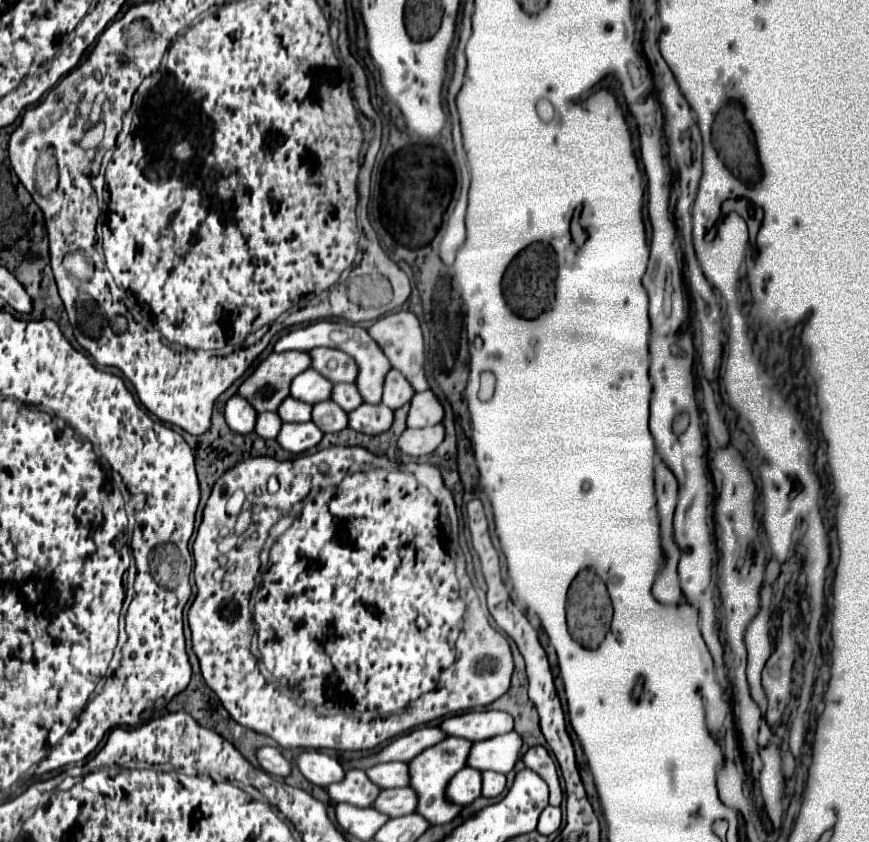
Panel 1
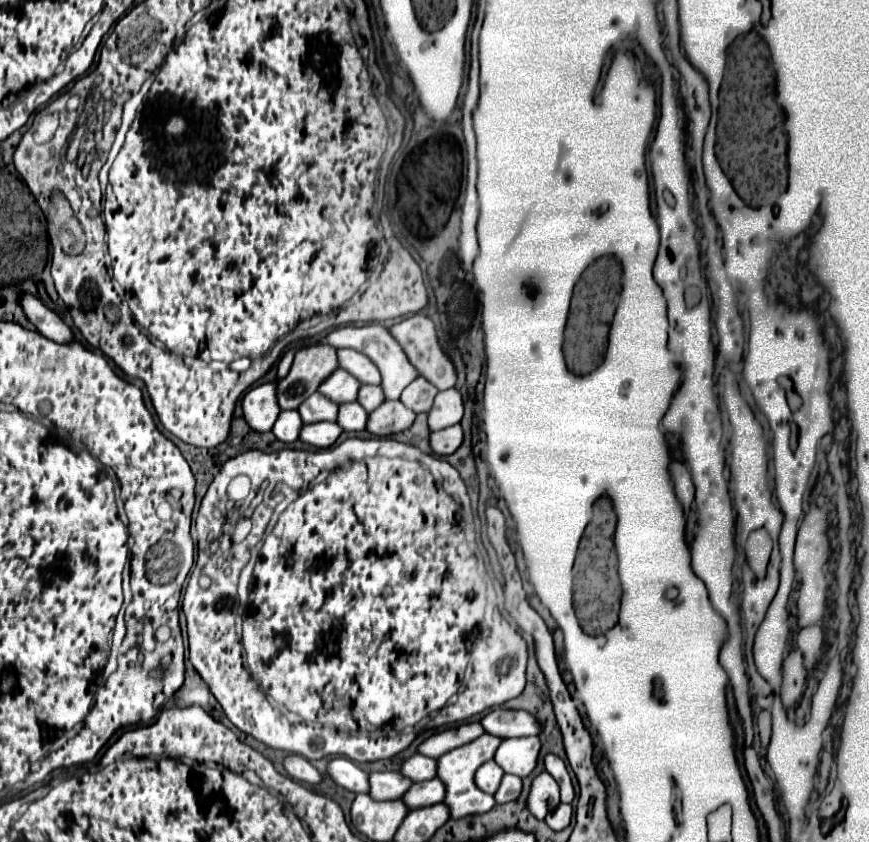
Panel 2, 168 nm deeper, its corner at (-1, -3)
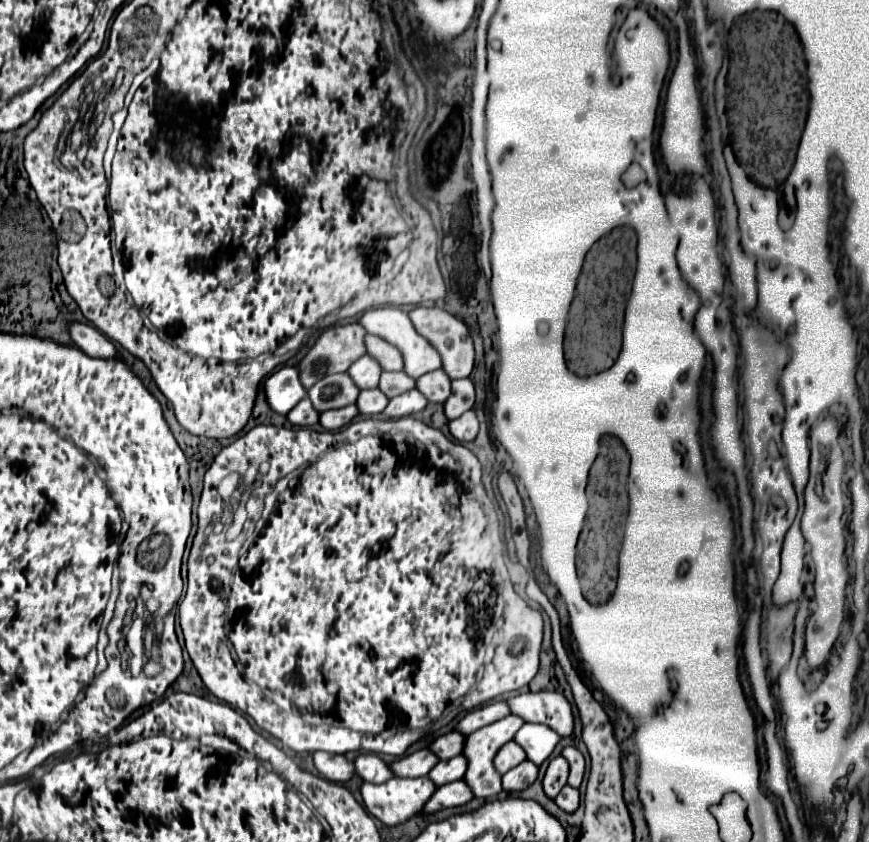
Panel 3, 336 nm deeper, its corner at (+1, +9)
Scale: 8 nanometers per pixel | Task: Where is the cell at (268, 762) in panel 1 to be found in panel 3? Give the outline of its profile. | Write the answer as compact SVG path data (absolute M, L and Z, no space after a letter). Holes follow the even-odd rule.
M315 752L313 754L315 768L321 776L333 782L345 782L353 776L353 764L341 756L341 754L329 754L329 752Z

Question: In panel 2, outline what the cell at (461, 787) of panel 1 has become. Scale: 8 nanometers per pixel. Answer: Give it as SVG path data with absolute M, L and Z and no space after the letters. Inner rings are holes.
M489 760L485 762L479 770L477 770L477 786L483 790L483 792L489 792L489 794L495 794L499 784L501 784L501 778L505 776L505 770L495 762L495 760Z

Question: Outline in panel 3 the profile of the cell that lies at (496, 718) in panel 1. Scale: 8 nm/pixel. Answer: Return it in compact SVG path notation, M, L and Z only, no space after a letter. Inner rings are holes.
M527 692L507 698L513 716L523 716L525 722L539 722L553 728L559 736L569 736L573 730L571 704L559 692Z

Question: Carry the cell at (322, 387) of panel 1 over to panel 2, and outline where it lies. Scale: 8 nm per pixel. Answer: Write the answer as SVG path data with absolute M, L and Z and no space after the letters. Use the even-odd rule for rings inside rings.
M339 368L337 372L333 372L333 376L329 376L329 380L325 380L319 392L343 404L343 402L355 402L359 388L361 388L361 382L355 376L351 376L347 370Z

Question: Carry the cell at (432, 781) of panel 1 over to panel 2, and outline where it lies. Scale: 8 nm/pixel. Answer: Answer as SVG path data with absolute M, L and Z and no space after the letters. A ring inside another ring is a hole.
M483 734L479 736L477 740L473 740L471 744L465 744L461 748L455 748L453 752L447 752L445 756L439 758L439 772L437 776L441 780L445 780L445 786L447 786L447 796L443 800L443 804L449 806L451 810L451 818L463 818L463 816L469 816L469 814L483 814L483 812L489 812L489 808L493 808L497 802L493 798L493 794L487 794L483 790L477 788L475 784L475 772L477 768L491 760L493 758L493 752L497 752L499 744L503 742L503 738L499 736L493 736L493 734Z

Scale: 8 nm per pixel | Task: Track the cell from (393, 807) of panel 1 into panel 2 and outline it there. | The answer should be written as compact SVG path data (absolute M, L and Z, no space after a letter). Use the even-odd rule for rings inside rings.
M433 778L433 780L413 784L413 788L409 788L409 792L403 796L403 800L411 810L415 810L415 808L439 804L445 798L445 790L447 788L445 788L443 780Z

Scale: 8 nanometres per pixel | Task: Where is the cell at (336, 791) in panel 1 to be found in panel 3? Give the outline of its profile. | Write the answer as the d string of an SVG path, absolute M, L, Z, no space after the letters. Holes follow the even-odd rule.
M419 750L419 752L413 752L409 756L403 756L391 762L389 768L395 778L419 778L419 776L427 776L427 772L437 762L439 758L435 754L431 754L429 750Z

